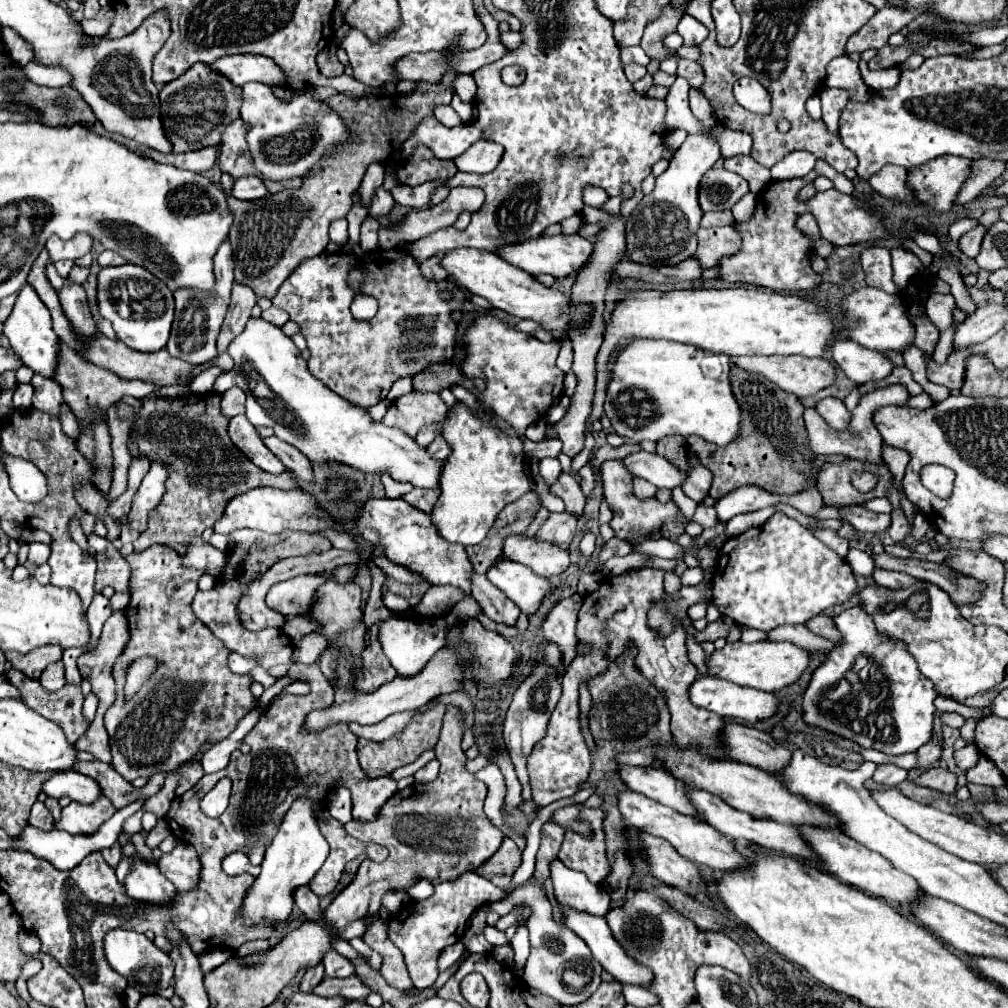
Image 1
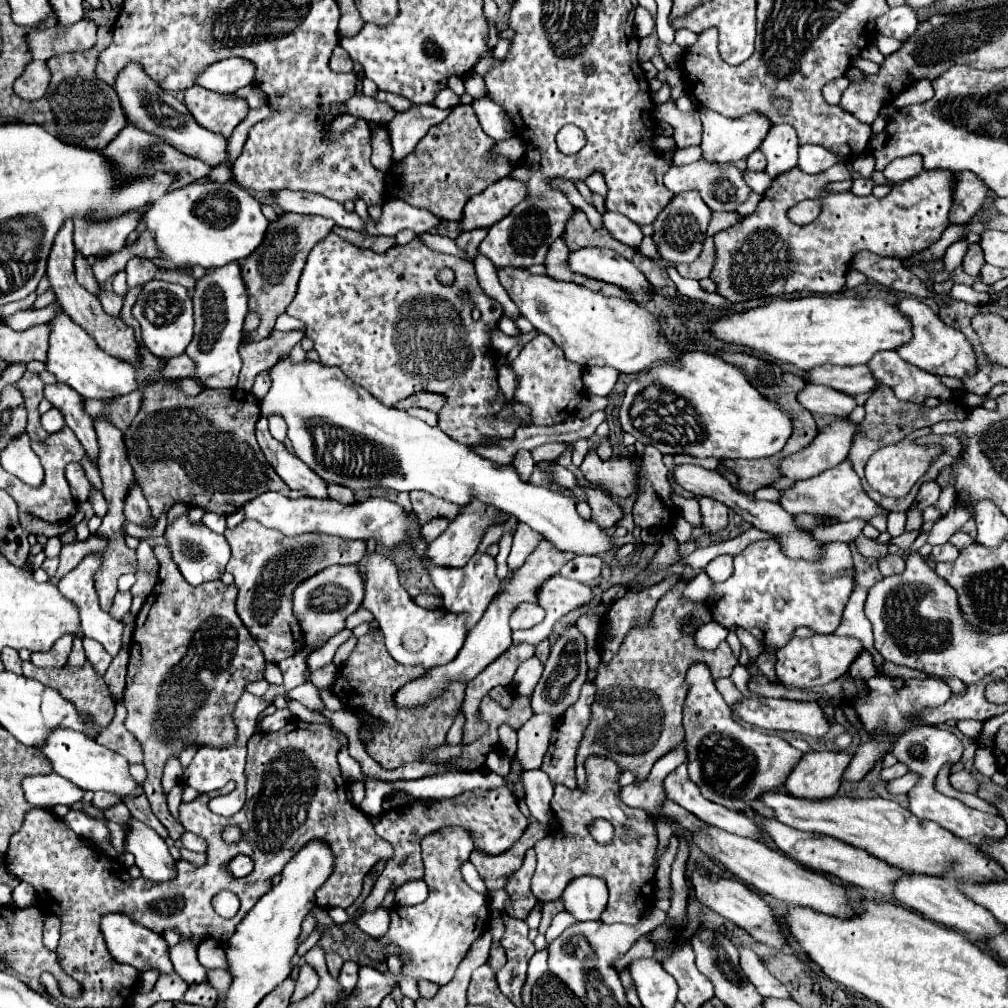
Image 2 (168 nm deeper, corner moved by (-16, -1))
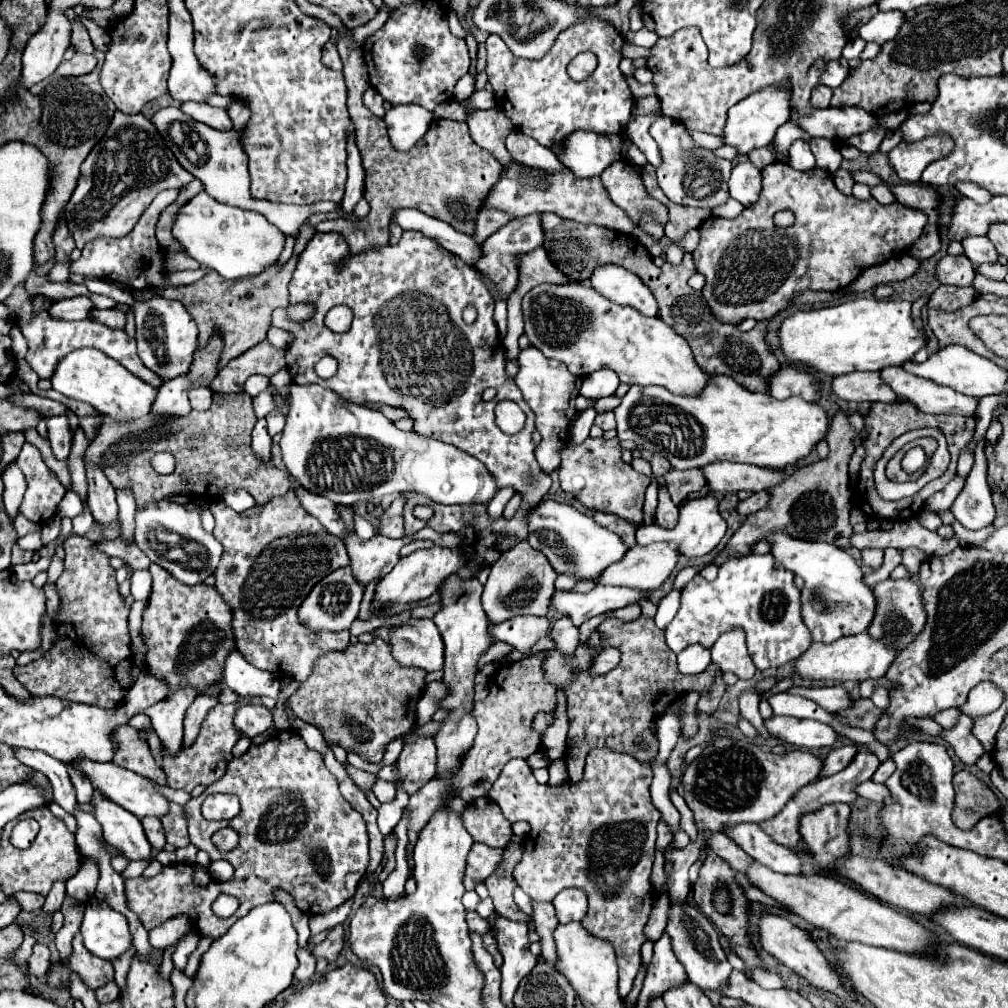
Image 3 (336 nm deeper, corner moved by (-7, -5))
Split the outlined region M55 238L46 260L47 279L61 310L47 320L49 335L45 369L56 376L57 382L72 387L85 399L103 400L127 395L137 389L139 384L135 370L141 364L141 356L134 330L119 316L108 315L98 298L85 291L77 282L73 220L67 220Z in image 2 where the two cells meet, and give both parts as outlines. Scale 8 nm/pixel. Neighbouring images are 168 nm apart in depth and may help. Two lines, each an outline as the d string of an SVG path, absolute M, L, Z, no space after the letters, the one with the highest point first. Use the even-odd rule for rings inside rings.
M67 220L55 238L46 260L47 279L50 290L56 295L55 302L60 304L61 310L64 310L76 325L85 329L99 349L123 363L132 364L133 369L138 370L141 356L134 330L126 325L119 316L108 315L100 305L101 302L98 298L85 291L76 280L74 258L77 251L73 243L73 220Z
M58 310L47 320L47 324L49 335L45 369L56 376L57 382L65 383L72 387L73 391L82 395L82 398L90 400L118 398L138 388L139 382L132 364L123 363L104 353L96 346L96 342L85 329L76 325L64 310Z

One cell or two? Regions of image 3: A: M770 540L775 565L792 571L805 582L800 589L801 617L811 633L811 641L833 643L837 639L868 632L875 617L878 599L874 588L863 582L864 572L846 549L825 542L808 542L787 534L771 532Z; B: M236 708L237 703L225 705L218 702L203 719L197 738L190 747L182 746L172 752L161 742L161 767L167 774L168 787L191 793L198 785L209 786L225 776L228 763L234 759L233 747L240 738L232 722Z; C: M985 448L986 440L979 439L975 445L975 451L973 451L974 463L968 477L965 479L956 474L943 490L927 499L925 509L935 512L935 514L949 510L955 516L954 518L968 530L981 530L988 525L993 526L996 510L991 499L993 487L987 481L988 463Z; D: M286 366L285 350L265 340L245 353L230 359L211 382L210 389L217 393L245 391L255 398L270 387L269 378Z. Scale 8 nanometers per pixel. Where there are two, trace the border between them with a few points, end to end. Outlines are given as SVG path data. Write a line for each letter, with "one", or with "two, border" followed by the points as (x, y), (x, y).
A: one
B: one
C: two, border (965, 479), (962, 488), (949, 504), (949, 509)
D: two, border (269, 377), (265, 374), (251, 374), (244, 381), (244, 390)

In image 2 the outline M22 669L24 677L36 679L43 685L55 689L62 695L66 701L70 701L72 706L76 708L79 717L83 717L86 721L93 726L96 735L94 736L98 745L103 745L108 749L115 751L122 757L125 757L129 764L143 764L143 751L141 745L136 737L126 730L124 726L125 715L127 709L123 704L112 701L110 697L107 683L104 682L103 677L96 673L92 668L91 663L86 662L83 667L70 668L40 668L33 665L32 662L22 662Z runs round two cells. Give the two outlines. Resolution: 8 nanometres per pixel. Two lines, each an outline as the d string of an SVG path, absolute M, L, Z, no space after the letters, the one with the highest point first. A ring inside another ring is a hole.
M22 662L22 669L24 677L36 679L43 685L55 689L62 695L62 698L66 701L70 701L72 706L76 708L79 717L83 717L86 721L93 726L96 734L100 734L109 723L112 722L112 718L115 715L115 704L110 697L107 683L104 682L103 677L96 673L92 668L91 663L86 662L83 667L70 668L40 668L33 665L32 662Z
M115 704L115 715L112 722L100 734L94 736L98 745L103 745L125 757L129 764L143 764L143 751L136 737L124 726L127 709L123 704Z

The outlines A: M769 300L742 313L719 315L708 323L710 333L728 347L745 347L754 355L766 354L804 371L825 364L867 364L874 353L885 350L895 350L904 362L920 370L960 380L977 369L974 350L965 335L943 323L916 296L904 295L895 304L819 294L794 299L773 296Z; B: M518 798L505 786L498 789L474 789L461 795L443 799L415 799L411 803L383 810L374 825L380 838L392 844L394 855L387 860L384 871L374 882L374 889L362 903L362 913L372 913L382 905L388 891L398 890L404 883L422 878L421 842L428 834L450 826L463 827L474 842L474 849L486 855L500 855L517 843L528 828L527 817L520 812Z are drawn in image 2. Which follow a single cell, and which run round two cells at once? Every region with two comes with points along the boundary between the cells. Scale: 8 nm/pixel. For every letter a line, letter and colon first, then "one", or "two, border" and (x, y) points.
A: two, border (895, 304), (897, 309), (908, 320), (910, 326), (910, 338), (895, 350)
B: one

